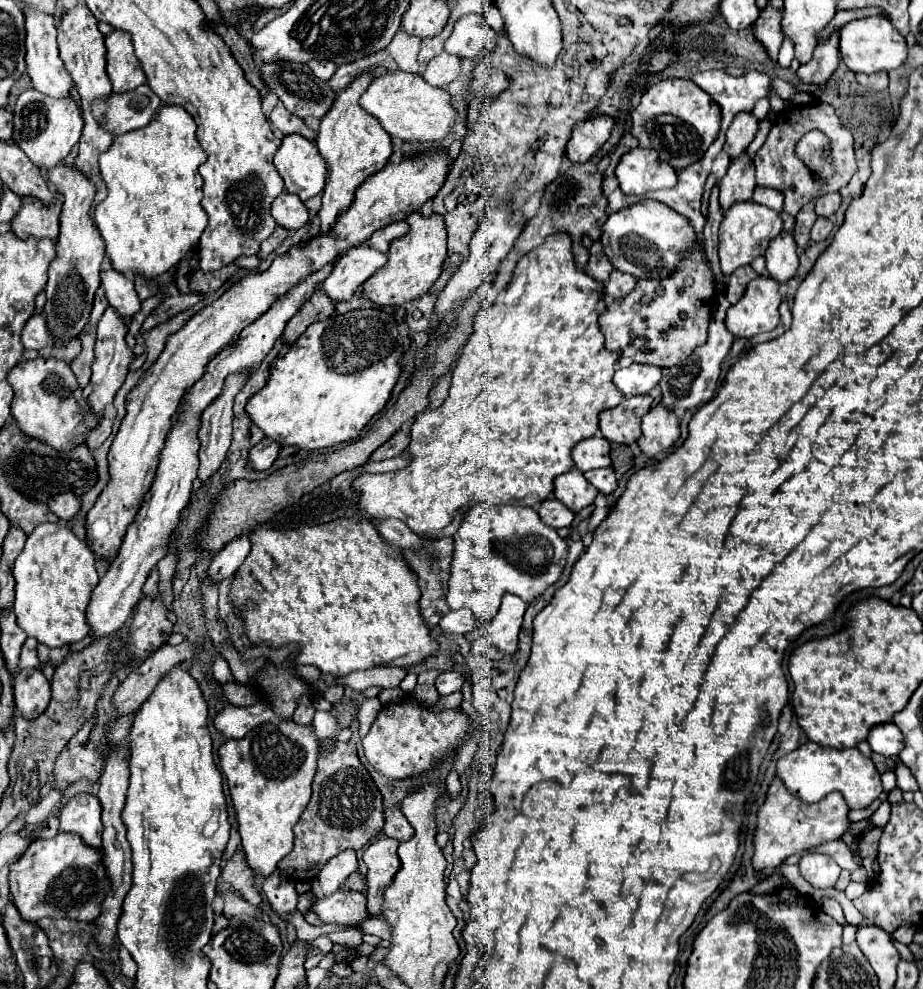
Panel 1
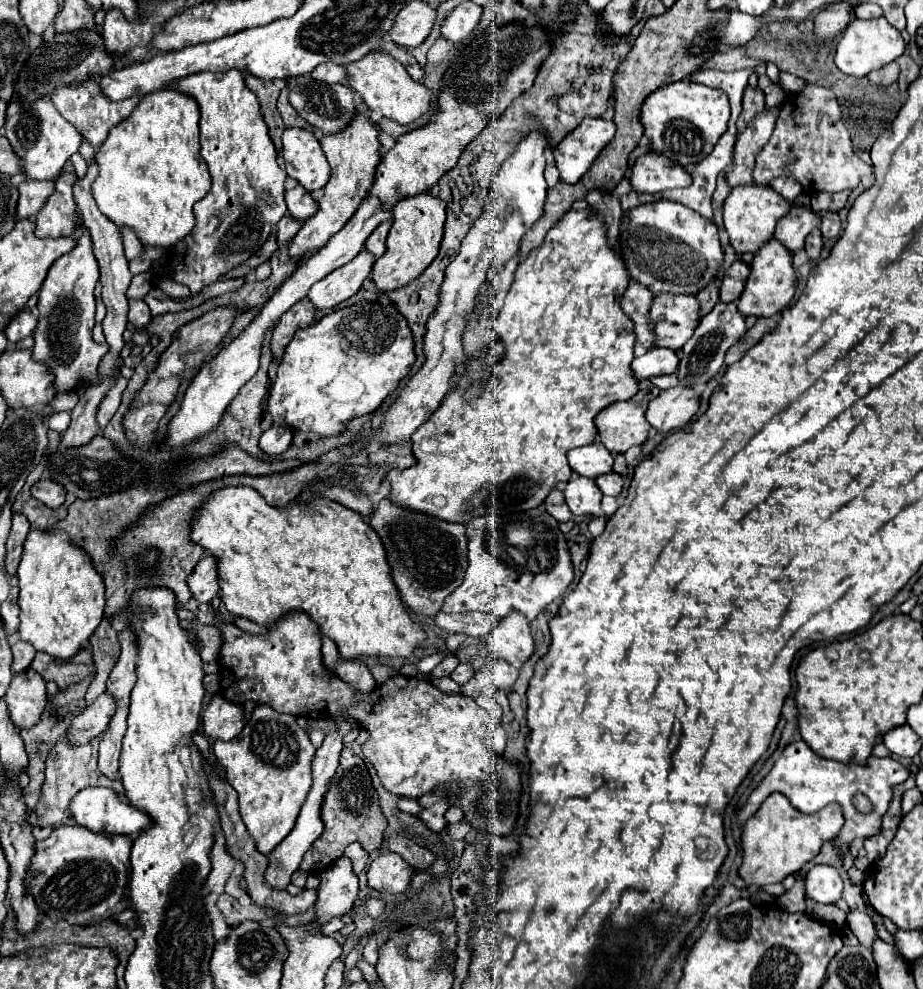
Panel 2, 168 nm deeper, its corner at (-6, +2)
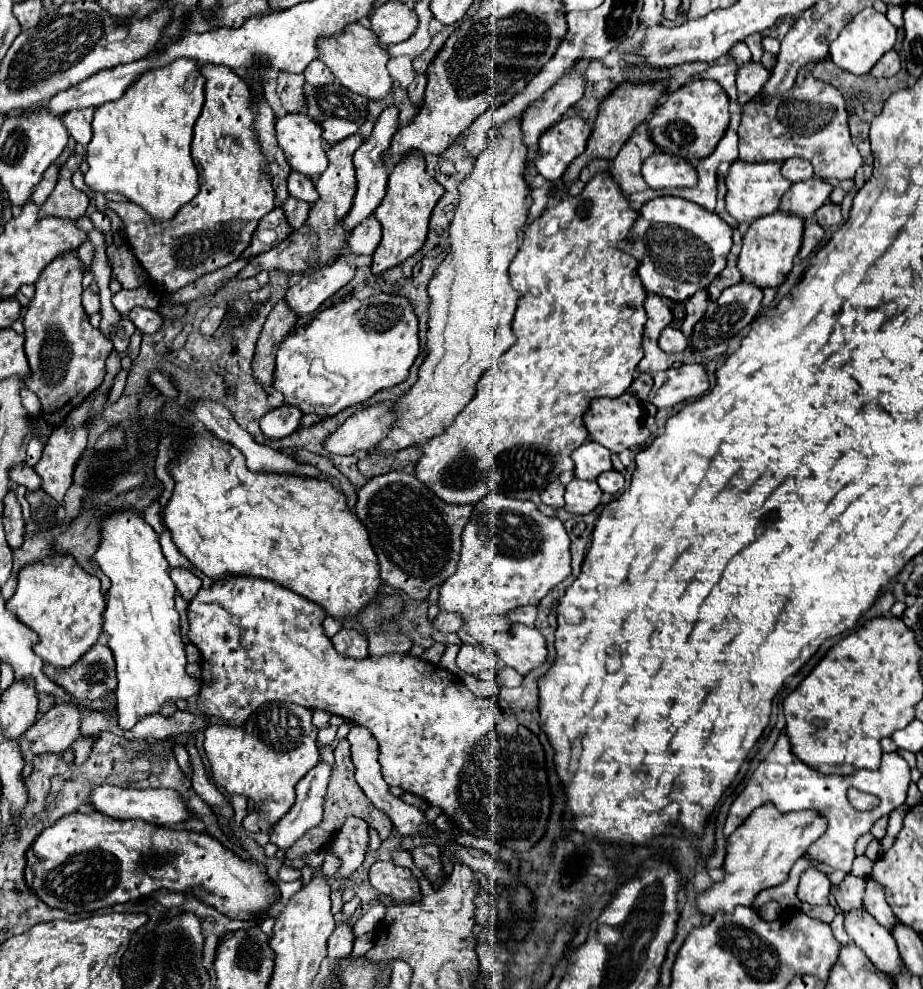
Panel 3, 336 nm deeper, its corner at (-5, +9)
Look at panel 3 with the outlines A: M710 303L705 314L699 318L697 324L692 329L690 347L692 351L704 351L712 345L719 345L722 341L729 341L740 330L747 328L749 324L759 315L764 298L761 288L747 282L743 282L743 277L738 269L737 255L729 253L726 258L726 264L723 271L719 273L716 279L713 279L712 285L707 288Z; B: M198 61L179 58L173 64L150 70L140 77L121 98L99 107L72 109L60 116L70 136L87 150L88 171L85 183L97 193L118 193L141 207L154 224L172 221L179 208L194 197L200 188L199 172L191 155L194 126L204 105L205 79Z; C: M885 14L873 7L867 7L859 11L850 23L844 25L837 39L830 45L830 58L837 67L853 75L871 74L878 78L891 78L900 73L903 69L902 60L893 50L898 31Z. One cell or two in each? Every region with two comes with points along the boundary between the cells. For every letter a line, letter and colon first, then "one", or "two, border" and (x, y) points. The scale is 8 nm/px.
A: two, border (742, 282), (729, 286), (716, 299), (710, 300)
B: two, border (96, 108), (91, 122), (91, 138), (86, 146)
C: two, border (892, 50), (889, 50), (869, 70), (870, 73)

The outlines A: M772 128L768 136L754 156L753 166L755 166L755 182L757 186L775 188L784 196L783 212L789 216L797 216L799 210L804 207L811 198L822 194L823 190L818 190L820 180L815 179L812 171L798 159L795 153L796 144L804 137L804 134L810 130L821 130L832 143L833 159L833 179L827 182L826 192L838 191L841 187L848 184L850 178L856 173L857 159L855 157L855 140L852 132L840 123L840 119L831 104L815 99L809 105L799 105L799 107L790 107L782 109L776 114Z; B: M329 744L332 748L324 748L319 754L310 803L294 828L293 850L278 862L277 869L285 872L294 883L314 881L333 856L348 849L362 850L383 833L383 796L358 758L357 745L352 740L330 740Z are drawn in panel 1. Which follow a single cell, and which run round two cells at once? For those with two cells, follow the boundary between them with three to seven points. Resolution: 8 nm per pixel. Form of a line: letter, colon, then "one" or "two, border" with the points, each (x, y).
A: one
B: one

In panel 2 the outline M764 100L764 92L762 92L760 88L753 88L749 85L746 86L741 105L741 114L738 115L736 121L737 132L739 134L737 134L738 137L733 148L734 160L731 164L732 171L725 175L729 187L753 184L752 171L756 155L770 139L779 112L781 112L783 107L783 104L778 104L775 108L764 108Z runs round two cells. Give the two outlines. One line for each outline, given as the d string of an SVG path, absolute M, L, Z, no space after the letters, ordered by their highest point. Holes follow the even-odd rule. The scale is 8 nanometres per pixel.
M746 86L741 105L741 114L738 115L736 121L738 133L743 132L748 123L751 123L755 116L764 111L764 100L764 92L760 88Z
M778 104L775 108L764 108L761 114L748 123L743 132L737 134L732 171L725 175L729 187L753 184L752 171L756 155L770 139L782 107L783 104Z

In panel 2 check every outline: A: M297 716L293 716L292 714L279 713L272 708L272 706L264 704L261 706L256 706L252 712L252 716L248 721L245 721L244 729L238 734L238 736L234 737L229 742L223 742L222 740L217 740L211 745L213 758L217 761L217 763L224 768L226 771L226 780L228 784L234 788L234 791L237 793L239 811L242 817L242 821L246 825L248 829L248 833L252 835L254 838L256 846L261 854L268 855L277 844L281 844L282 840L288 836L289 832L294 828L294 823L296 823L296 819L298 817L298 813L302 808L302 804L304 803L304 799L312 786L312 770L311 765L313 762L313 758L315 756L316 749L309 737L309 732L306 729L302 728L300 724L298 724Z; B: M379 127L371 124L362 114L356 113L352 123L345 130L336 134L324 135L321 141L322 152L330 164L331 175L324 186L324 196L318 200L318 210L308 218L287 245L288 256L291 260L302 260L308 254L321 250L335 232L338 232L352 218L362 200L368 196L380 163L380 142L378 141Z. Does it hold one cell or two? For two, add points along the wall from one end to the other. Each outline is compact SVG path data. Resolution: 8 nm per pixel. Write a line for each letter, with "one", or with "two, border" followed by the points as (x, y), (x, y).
A: one
B: one

